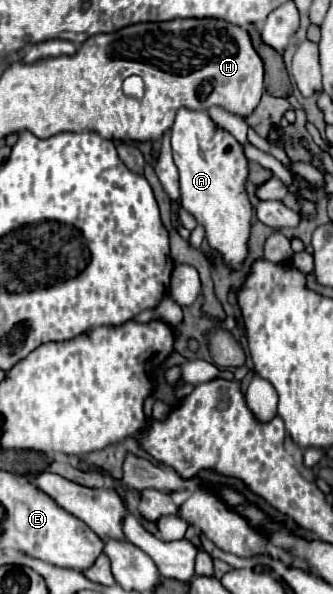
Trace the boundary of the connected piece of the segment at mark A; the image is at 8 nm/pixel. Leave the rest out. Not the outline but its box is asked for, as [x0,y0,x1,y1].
[170,107,252,269]

